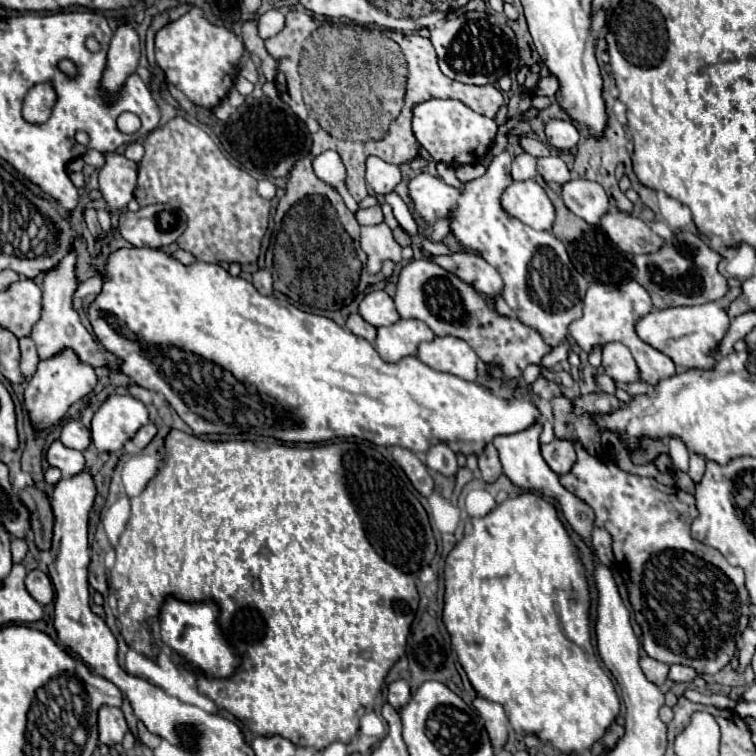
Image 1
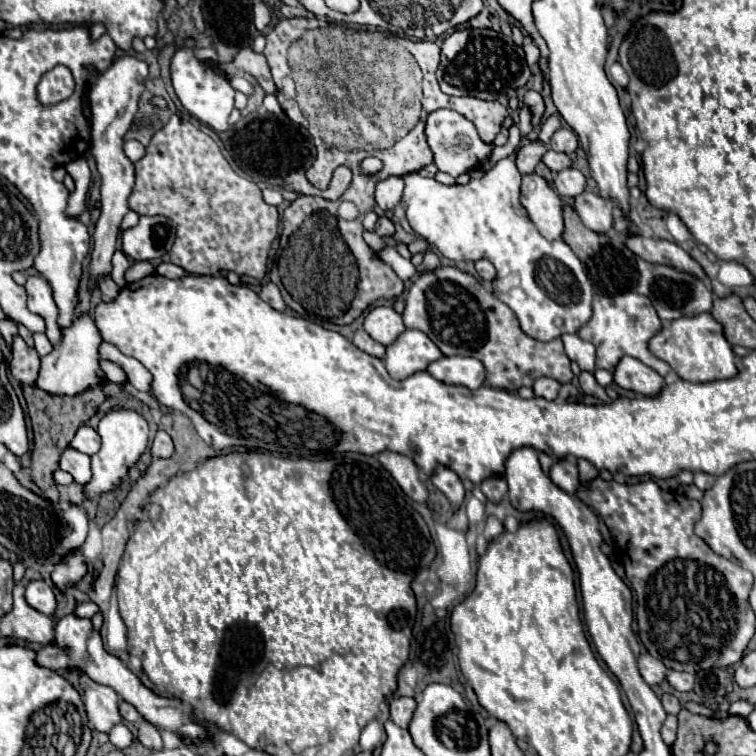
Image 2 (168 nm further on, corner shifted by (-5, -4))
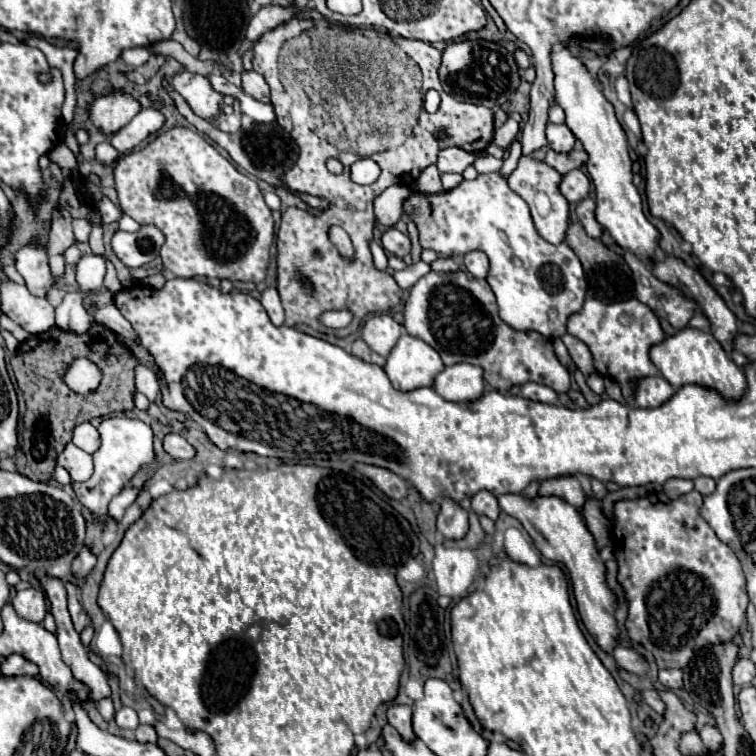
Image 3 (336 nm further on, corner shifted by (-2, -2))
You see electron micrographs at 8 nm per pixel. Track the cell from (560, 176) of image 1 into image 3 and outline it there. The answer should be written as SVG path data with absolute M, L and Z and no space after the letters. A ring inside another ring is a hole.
M573 169L567 175L563 175L563 181L561 181L559 189L561 189L563 197L571 205L577 205L581 199L585 199L589 195L591 181L589 181L589 177L581 169Z

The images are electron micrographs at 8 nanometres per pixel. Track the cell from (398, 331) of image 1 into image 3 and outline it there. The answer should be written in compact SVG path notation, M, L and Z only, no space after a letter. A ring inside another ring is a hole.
M401 335L387 357L385 373L395 389L415 391L419 387L433 387L433 379L443 367L445 365L433 347L417 337Z

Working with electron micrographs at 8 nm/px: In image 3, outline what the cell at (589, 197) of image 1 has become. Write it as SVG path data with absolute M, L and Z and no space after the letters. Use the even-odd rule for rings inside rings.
M587 197L587 199L583 199L583 201L577 205L575 211L577 211L577 217L579 217L581 225L585 227L587 235L599 239L601 233L603 233L603 229L601 229L601 225L599 225L597 219L595 219L595 201Z

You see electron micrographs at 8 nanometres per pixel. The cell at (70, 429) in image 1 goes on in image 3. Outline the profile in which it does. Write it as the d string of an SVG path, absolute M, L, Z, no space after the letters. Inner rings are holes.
M81 423L75 427L73 443L87 453L95 453L99 449L99 433L91 423Z

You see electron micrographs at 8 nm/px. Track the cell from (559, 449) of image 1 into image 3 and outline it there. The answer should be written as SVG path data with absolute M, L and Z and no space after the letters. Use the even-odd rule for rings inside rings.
M559 477L559 479L547 479L541 483L537 495L549 497L555 495L559 499L563 499L565 503L573 505L579 513L583 511L583 505L587 501L587 493L581 487L581 483L575 477Z

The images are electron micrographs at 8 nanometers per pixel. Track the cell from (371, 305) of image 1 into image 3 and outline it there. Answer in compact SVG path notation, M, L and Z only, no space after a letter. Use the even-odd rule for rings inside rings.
M389 313L373 315L371 319L365 321L365 325L361 329L361 339L369 345L371 351L375 351L383 357L387 357L391 353L391 349L399 337L401 337L401 325Z

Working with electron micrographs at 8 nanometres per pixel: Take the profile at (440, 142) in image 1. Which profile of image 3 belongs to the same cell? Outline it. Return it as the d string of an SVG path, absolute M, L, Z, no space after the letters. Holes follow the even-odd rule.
M449 147L449 149L441 149L439 159L437 159L437 167L439 167L439 173L463 173L469 165L473 165L473 161L477 157L479 157L477 153Z

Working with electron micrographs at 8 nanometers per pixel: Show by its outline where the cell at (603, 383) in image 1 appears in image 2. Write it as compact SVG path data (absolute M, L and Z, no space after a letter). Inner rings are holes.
M582 371L582 373L580 373L580 387L584 389L586 395L594 395L594 397L598 397L598 399L604 401L604 403L610 403L610 401L612 401L612 399L606 395L604 387L598 385L596 377L594 377L592 373L588 373L588 371Z

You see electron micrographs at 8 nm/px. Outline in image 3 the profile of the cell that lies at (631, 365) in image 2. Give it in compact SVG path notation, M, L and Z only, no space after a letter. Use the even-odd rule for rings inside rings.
M645 377L637 383L637 391L635 391L635 401L639 407L659 407L665 401L669 401L673 397L675 389L661 377Z

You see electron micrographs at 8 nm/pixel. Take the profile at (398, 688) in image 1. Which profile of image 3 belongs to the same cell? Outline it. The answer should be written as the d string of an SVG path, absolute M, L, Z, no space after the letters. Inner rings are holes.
M391 705L387 709L387 721L391 727L397 729L403 741L415 741L415 733L411 729L411 707L409 705Z

